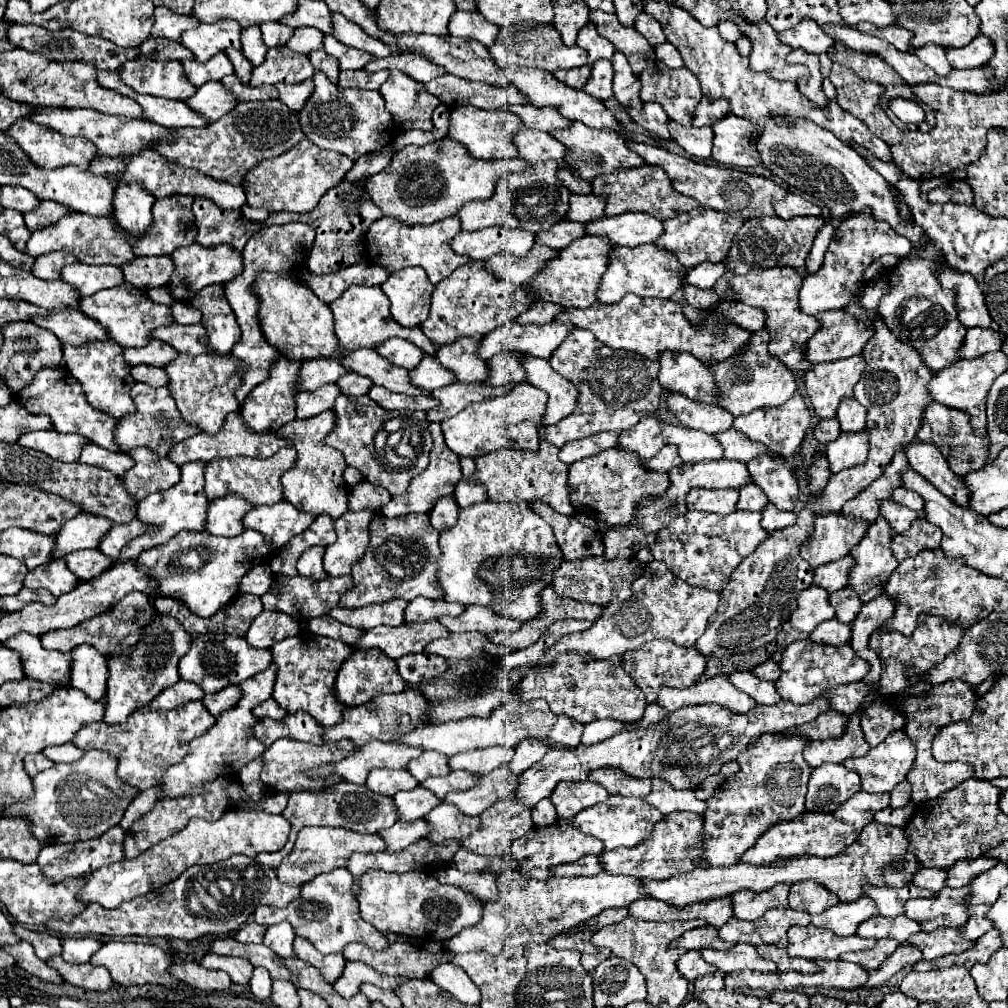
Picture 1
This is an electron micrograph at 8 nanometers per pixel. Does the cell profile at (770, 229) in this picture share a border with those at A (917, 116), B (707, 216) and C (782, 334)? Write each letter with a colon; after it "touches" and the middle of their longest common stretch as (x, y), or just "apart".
A: apart
B: touches (732, 240)
C: touches (771, 267)

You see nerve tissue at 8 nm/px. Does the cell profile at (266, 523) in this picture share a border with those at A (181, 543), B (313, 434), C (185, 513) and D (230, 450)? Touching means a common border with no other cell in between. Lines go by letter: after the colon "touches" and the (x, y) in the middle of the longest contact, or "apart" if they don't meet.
A: touches (262, 536)
B: touches (298, 509)
C: apart
D: apart

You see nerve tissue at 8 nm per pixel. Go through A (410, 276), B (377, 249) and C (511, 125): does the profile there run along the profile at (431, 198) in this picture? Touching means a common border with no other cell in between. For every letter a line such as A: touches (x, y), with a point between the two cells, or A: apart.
A: apart
B: touches (416, 224)
C: touches (478, 158)

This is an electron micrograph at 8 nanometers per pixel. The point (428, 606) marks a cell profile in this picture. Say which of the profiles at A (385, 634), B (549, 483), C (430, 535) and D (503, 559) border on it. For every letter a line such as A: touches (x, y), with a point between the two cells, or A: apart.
A: touches (420, 621)
B: apart
C: touches (425, 597)
D: touches (454, 602)

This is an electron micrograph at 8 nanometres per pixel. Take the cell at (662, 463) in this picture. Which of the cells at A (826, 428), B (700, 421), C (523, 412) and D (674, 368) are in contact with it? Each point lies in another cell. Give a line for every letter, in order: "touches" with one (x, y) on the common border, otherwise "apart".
A: apart
B: apart
C: apart
D: apart

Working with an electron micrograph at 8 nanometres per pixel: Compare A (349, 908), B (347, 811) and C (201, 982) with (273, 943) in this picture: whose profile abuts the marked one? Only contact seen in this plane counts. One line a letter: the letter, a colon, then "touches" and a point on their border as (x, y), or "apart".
A: touches (285, 921)
B: apart
C: apart

